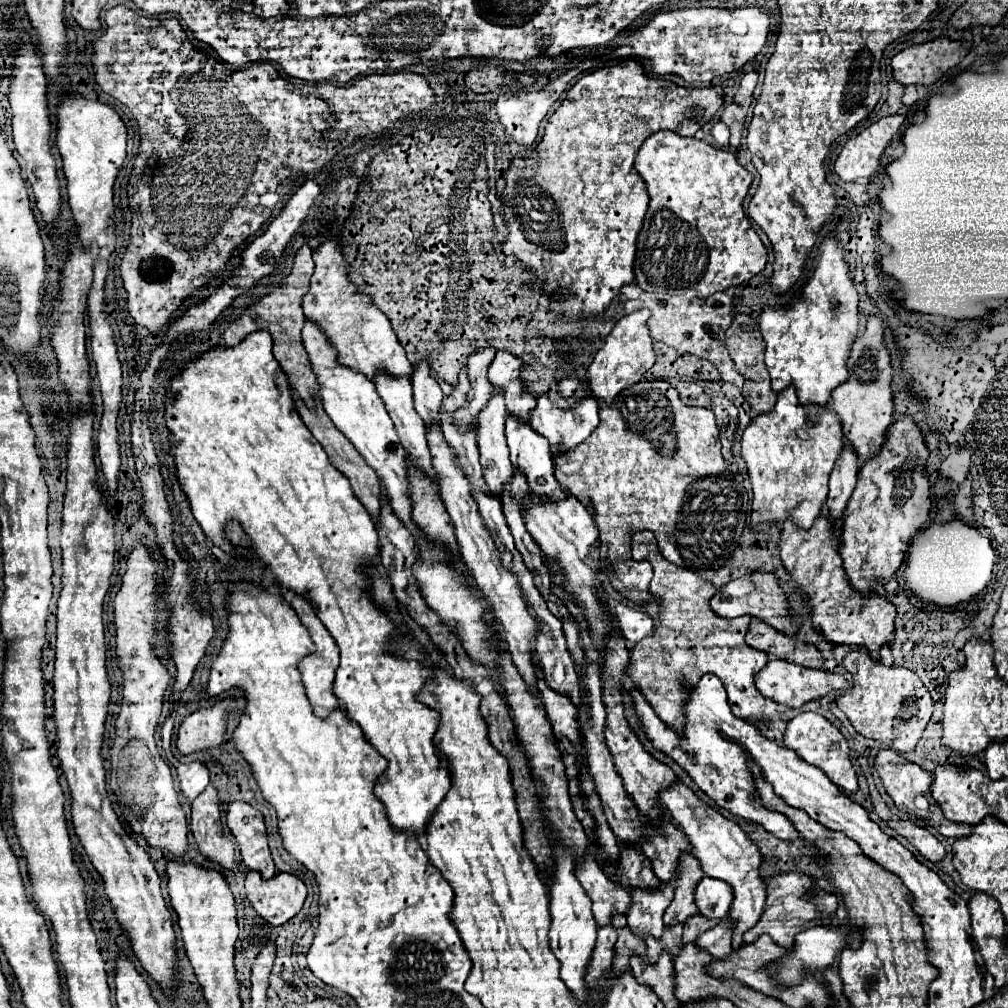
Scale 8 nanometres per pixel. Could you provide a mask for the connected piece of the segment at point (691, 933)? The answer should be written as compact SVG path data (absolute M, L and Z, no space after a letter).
M695 913L695 915L691 915L691 917L687 919L685 927L683 927L683 943L695 941L695 939L697 939L697 935L699 935L699 931L703 931L703 929L709 929L711 925L713 925L713 919L707 919L707 917L703 917L701 913Z

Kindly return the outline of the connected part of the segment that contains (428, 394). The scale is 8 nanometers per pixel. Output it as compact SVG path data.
M419 363L411 375L413 395L415 395L415 411L425 419L425 423L441 423L441 403L445 399L439 383L431 377L429 365Z

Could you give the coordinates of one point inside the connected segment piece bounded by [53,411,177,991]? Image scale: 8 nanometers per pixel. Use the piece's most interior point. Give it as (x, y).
(82, 693)

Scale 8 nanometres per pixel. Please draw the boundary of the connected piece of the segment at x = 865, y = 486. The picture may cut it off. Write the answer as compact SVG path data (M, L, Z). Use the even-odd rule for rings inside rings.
M899 415L887 429L881 451L859 469L857 487L843 513L843 549L839 551L847 577L857 591L877 591L879 585L887 583L901 567L911 537L925 525L931 507L925 473L927 457L929 447L919 423L909 415Z

